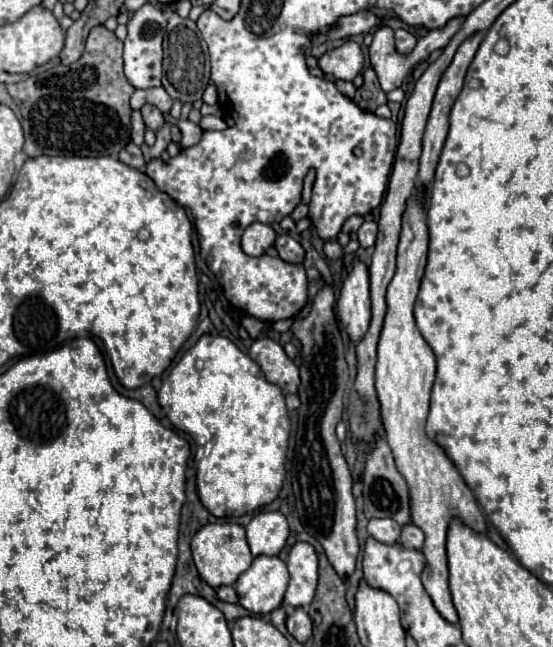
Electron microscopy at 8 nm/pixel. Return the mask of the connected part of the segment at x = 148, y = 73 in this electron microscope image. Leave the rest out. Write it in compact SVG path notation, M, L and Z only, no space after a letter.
M146 3L128 21L128 37L124 39L124 73L136 89L160 87L162 79L162 39L166 33L166 17L160 9Z

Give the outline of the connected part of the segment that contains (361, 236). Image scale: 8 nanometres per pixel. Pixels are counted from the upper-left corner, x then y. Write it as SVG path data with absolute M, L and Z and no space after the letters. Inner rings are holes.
M364 221L362 227L358 229L358 241L362 247L372 247L376 241L376 233L378 233L378 225L374 221Z

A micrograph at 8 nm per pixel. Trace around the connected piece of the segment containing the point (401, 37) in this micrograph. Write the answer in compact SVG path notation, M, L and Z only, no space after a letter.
M396 29L396 49L402 55L408 55L416 47L418 37L406 29Z

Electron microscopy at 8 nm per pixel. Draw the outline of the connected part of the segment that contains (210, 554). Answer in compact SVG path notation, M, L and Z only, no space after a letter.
M210 523L204 525L192 537L192 555L200 577L214 589L222 585L232 585L240 573L244 573L252 563L252 553L246 543L246 531L238 523Z

